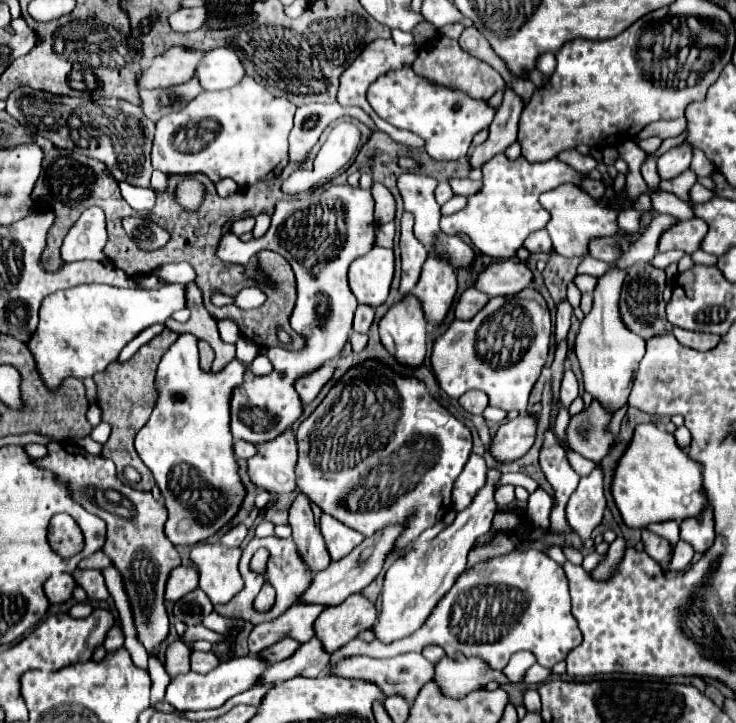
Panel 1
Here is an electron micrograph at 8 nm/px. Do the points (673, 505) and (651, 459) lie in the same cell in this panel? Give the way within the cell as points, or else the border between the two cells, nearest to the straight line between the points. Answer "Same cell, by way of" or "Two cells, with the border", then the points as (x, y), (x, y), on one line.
Same cell, by way of (672, 505), (666, 488)

